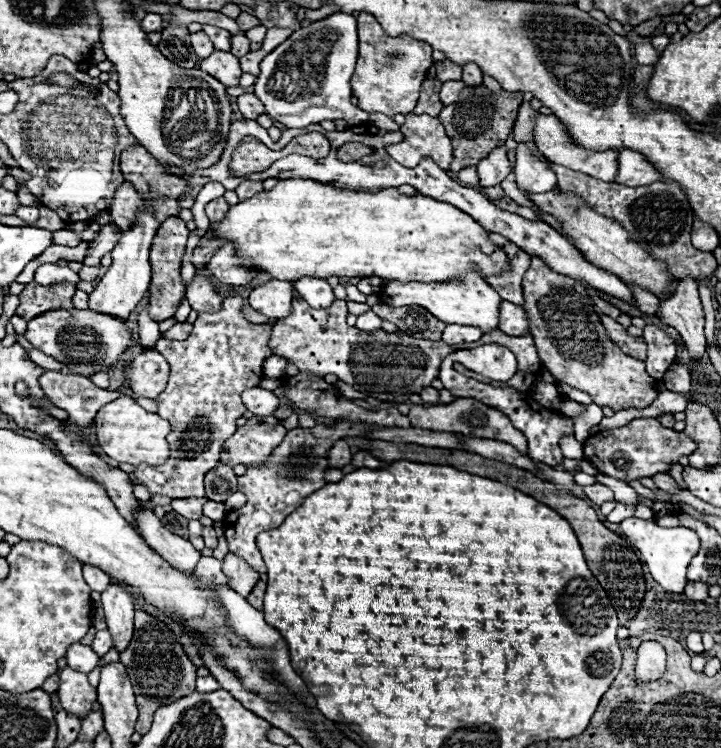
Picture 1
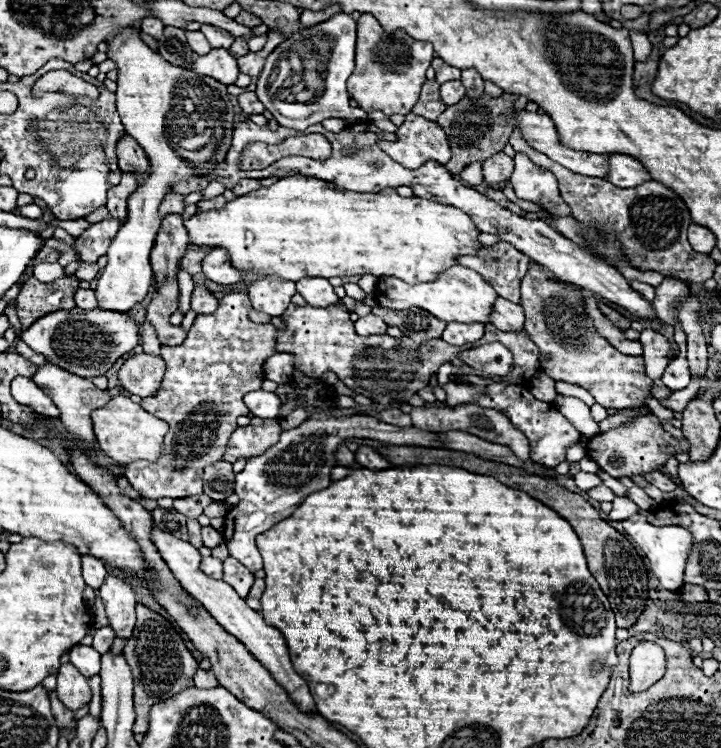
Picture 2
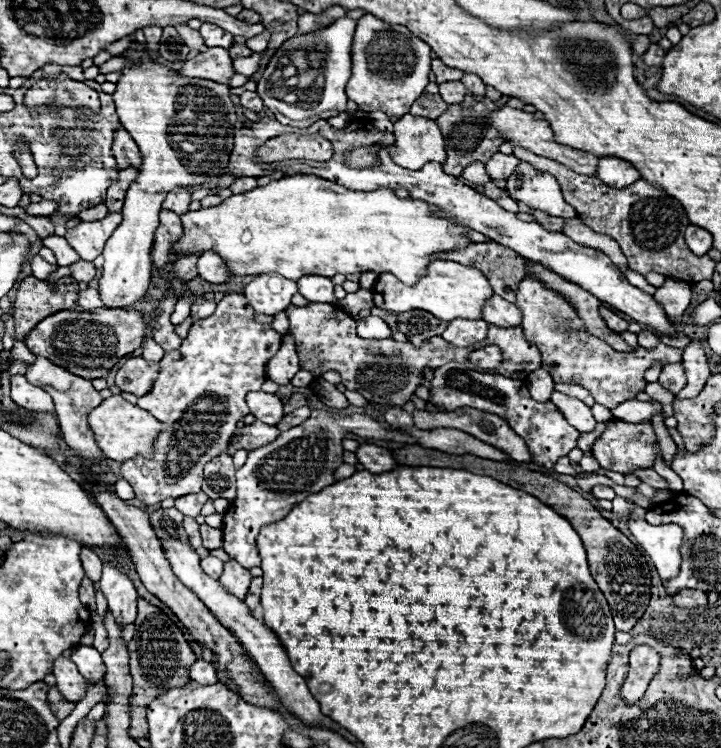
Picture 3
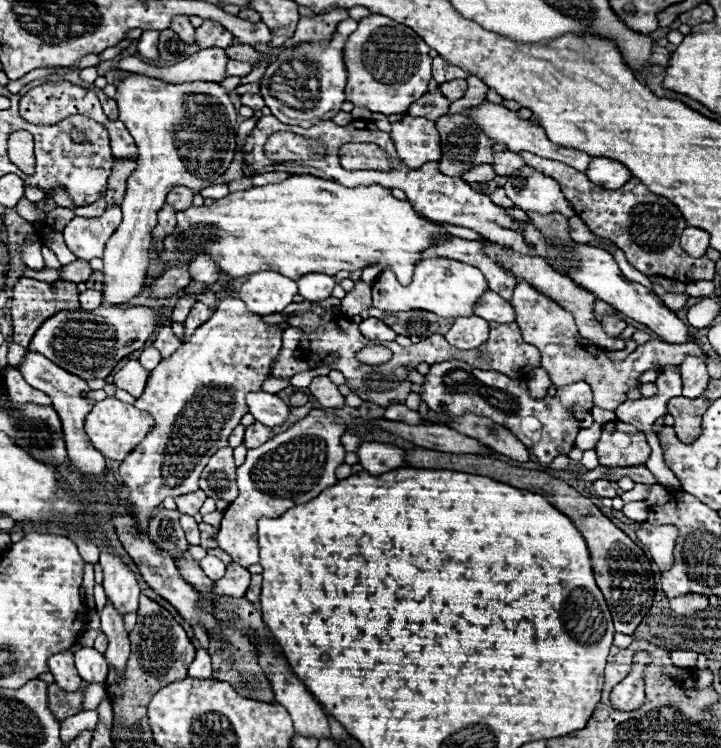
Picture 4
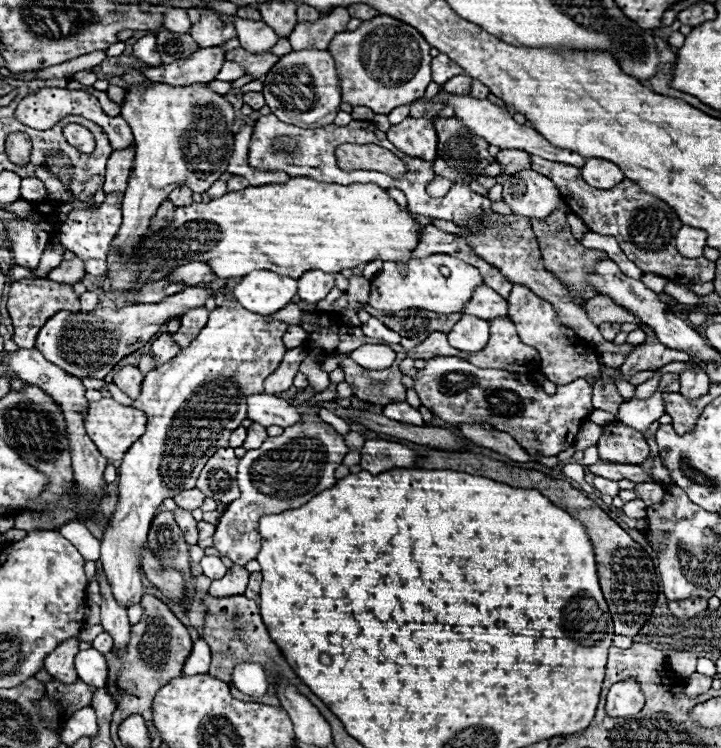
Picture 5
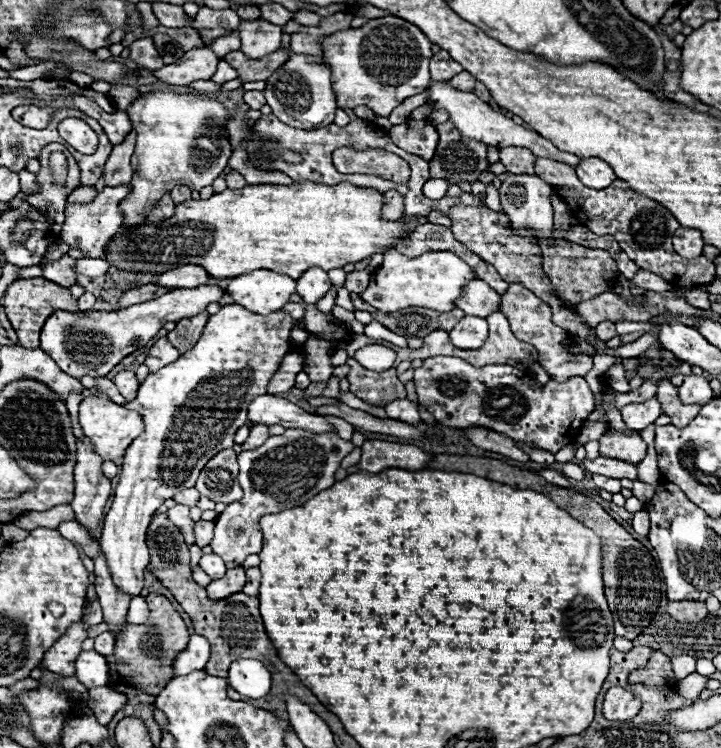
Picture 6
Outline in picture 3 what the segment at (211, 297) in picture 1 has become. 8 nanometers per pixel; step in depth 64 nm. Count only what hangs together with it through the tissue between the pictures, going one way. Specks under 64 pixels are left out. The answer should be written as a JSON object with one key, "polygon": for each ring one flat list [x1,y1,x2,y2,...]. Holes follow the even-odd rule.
{"polygon":[[198,294,194,304,192,304,192,318,200,320,200,318,206,318,206,316,212,316,214,310,216,310,216,302,206,300,202,294]]}

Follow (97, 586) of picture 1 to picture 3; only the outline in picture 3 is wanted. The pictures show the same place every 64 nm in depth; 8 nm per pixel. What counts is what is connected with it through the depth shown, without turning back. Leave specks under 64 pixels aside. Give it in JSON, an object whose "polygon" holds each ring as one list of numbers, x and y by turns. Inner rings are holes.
{"polygon":[[84,548,80,556,82,556,82,566,86,570,86,578,92,580,92,584,96,584,100,580,100,576,102,576,102,560,100,560,100,556,96,552,92,552,90,548]]}

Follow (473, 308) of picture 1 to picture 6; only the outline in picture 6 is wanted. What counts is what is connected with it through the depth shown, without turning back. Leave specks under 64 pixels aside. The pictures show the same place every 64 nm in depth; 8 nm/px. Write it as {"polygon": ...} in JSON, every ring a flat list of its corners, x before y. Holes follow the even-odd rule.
{"polygon":[[388,250,382,266,372,274,370,286,364,290,362,298,382,312,396,312,410,306,448,312,464,294,464,284,474,278,476,272,452,252,426,252,418,258,408,258,396,250]]}

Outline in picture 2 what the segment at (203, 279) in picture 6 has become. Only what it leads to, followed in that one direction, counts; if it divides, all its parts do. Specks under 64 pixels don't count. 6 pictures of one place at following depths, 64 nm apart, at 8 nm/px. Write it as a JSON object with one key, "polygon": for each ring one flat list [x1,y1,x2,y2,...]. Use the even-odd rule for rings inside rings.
{"polygon":[[224,248,212,250,204,260,202,260,202,272,206,274,208,280,214,280,218,284,236,284,244,280,246,272,240,272,238,268,232,266,228,252]]}

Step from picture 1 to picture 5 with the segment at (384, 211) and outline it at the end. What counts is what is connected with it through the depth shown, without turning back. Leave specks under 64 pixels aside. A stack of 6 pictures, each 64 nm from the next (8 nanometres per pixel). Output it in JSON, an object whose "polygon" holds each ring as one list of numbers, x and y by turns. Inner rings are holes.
{"polygon":[[300,176,290,178,286,184,250,186,238,192,226,192,208,204,194,202,190,206,176,208,174,222,158,234,150,232,138,254,142,264,156,266,164,272,196,260,208,262,218,278,238,278,254,270,274,270,282,276,300,278,308,272,308,268,320,268,322,272,336,274,378,258,400,264,400,272,404,272,404,264,408,264,412,258,412,248,416,248,420,240,420,228,420,222,414,220,406,208,400,208,388,192,376,184,340,186]]}

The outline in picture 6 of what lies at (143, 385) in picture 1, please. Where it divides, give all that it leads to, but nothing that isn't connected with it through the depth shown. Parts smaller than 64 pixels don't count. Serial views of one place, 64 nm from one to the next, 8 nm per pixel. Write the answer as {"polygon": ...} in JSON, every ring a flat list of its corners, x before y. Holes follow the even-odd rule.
{"polygon":[[122,370,114,376,114,384,118,386,120,394,126,398,126,400,134,400,136,398,136,392,138,392,138,378,136,378,136,372,132,370]]}

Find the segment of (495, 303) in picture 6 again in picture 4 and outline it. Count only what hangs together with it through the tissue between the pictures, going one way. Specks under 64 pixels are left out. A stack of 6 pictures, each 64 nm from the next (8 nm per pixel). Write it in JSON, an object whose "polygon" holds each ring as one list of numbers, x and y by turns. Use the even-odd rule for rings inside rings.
{"polygon":[[488,290,478,302,476,302,476,316,488,320,488,322,500,322,500,324,512,324,516,322,516,312,512,308,512,304,500,296,496,296,496,292]]}

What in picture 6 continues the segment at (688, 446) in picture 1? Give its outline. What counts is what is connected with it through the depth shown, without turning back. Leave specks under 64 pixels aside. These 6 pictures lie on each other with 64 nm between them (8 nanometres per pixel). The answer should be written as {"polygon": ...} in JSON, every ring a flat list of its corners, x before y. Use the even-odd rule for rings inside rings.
{"polygon":[[608,430,600,438,600,456,638,464,646,456,646,442,640,438,640,434,624,436,624,434]]}

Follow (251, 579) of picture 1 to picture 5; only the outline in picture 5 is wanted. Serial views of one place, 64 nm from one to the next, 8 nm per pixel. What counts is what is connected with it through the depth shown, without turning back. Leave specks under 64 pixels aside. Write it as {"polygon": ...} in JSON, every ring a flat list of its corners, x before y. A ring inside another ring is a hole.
{"polygon":[[232,566,228,568,226,576,220,578,220,580,212,580,210,584,210,596,238,596,246,590,246,584,248,584,248,576,250,572,244,568,244,566]]}

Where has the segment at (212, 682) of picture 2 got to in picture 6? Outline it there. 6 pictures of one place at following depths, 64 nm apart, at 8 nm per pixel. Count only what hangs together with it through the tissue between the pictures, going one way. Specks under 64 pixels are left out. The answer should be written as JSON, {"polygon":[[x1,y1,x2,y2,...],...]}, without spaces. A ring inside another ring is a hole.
{"polygon":[[190,634,190,642,184,652,178,654,174,660,174,674,184,676,184,672,194,672,194,670,204,670,204,664,208,662,210,656,210,644,204,636]]}

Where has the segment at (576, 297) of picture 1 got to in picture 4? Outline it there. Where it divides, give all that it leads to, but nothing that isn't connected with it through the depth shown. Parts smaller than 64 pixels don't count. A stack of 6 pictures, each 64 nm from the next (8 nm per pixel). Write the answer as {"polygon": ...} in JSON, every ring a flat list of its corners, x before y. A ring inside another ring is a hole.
{"polygon":[[520,282,514,288,512,296,512,306,516,310,516,324,522,330,524,342,536,346,542,352,542,368,550,374,550,380,554,386,564,386,564,384,574,384,576,380,584,380,592,386,594,392,594,404,604,408,604,410,616,410,624,400,630,388,640,388,638,378,658,366,678,366,688,354,700,356,702,350,698,344,666,344,660,340,652,340,644,346,638,346,632,354,628,354,626,360,622,362,612,362,608,358,608,350,600,348,592,340,584,340,578,332,576,340,576,322,572,320,570,312,564,312,560,304,556,304,552,298,544,296,532,284],[584,370,592,370,590,378,584,378]]}

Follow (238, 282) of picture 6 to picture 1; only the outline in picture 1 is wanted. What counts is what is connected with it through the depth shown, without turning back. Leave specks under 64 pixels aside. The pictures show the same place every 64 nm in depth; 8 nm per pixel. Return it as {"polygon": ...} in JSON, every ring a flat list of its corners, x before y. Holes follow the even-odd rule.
{"polygon":[[270,280,250,292,248,304,260,314,280,320,292,314,292,288,286,280]]}

